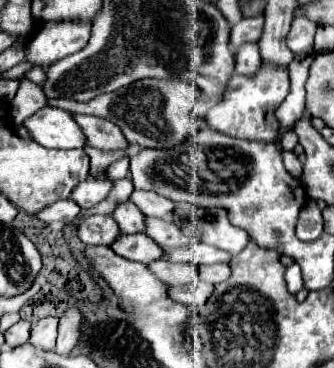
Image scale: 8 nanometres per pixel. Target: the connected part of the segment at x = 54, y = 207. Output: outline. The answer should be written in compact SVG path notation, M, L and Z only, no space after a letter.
M57 200L37 212L37 218L45 224L73 224L79 218L79 212L81 208L77 208L73 200Z

